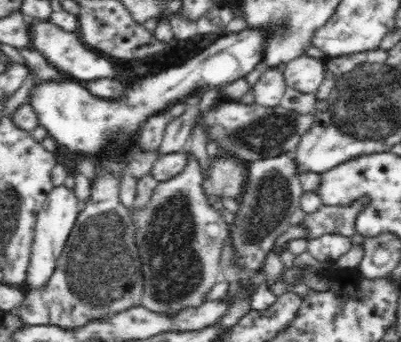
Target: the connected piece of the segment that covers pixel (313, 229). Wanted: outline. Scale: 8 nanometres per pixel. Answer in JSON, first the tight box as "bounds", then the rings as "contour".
{"bounds":[273,199,366,253],"contour":[[[366,199],[354,202],[350,206],[320,206],[312,214],[307,214],[304,222],[289,226],[277,239],[273,251],[279,253],[288,246],[290,240],[305,238],[314,240],[324,234],[340,234],[354,236],[356,234],[356,220],[366,206]]]}

